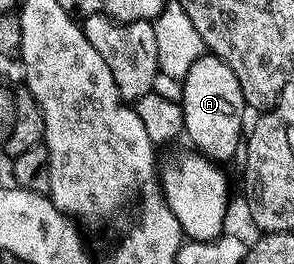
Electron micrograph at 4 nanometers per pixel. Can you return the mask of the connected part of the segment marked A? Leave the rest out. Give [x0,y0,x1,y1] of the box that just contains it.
[180,55,247,163]

